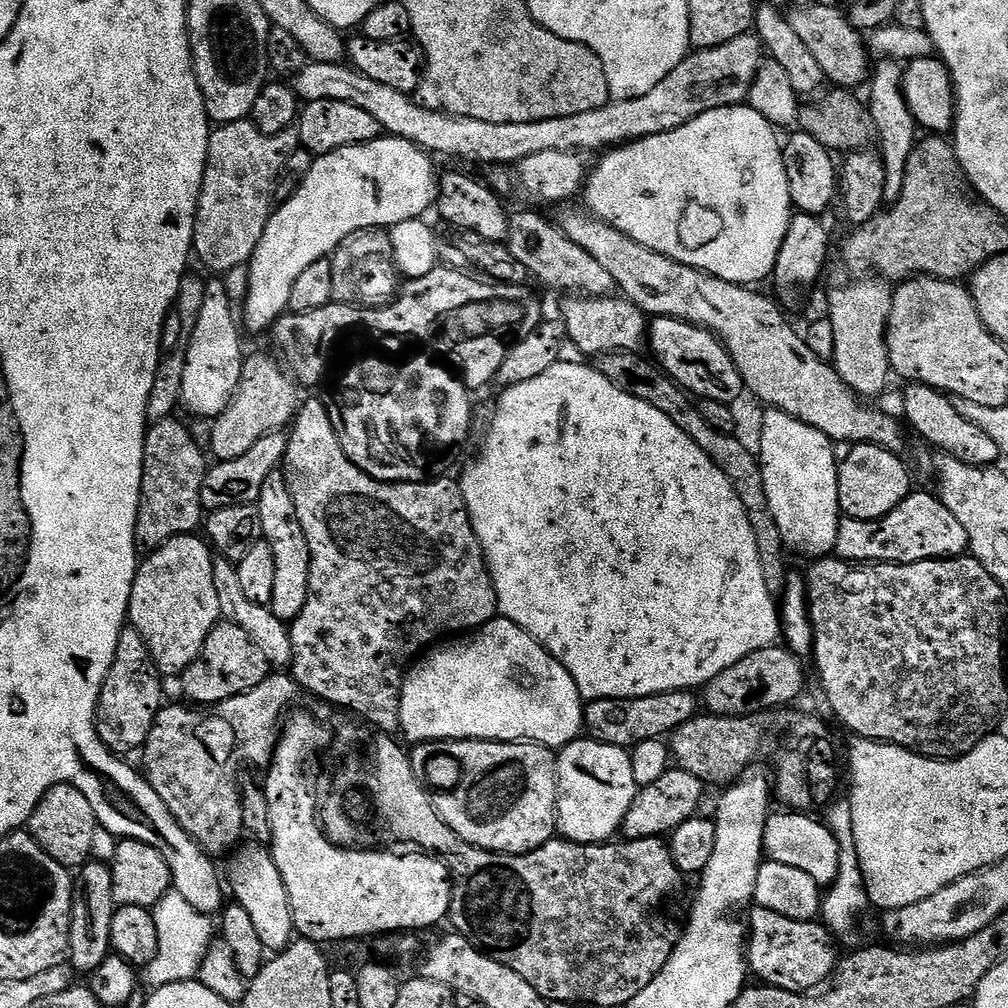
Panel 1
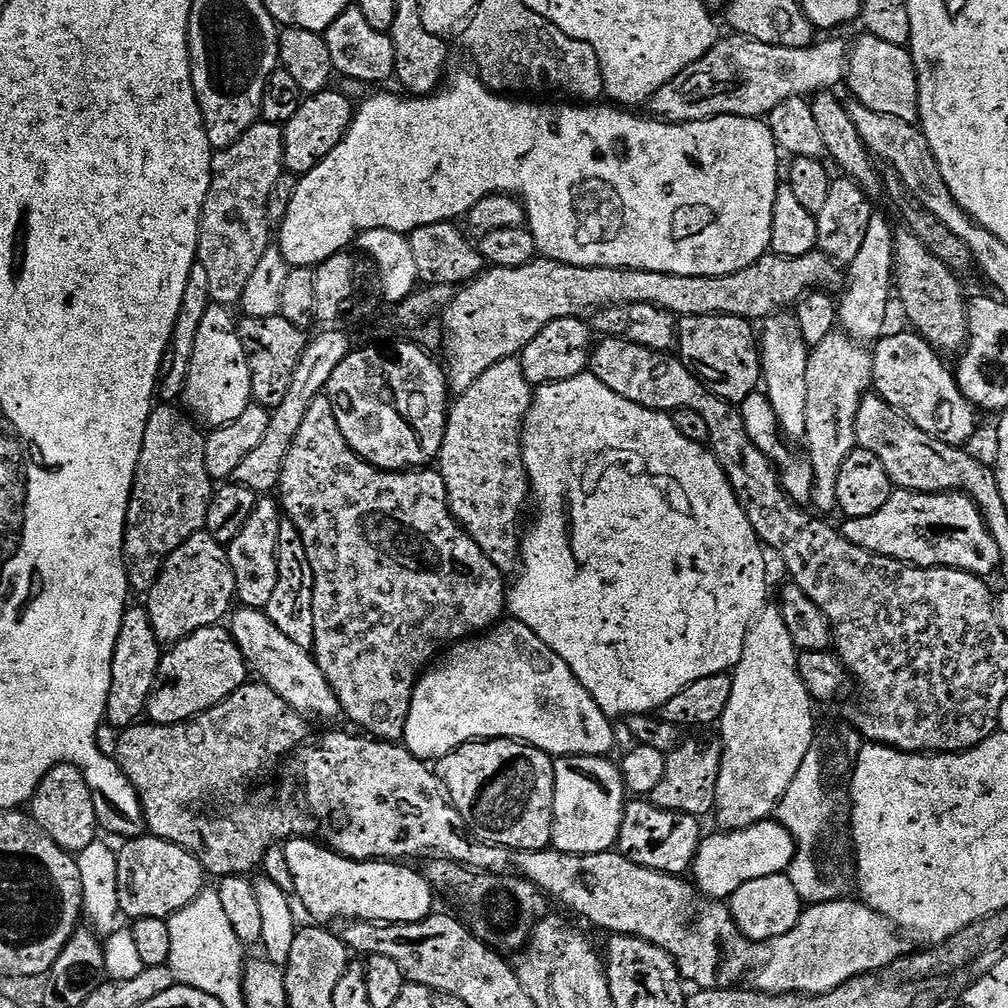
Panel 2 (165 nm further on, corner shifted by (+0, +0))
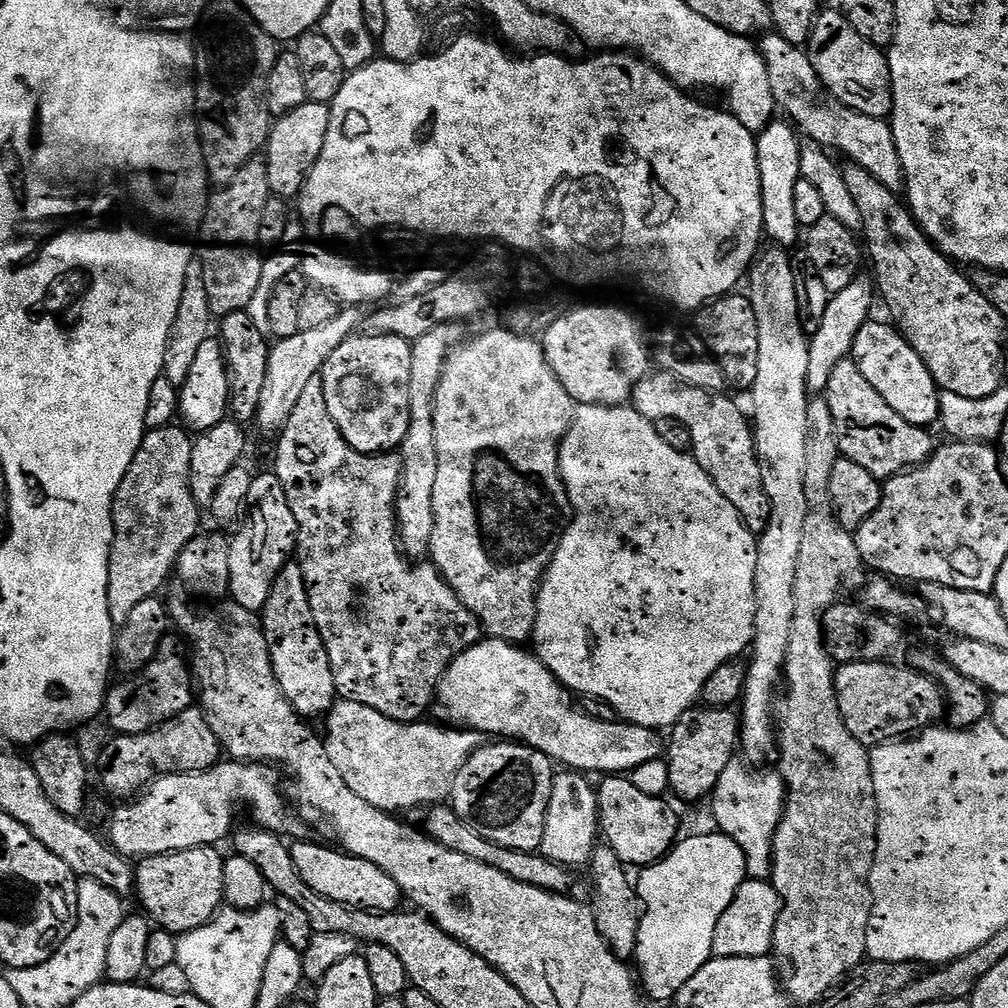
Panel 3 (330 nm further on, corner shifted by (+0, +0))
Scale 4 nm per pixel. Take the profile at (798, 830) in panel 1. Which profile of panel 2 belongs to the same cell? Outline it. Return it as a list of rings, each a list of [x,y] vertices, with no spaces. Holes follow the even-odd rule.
[[[772,818],[758,822],[749,828],[739,828],[737,832],[720,830],[717,833],[717,836],[705,835],[701,839],[696,861],[693,862],[690,869],[690,876],[695,887],[705,897],[721,902],[727,901],[733,896],[738,890],[738,886],[742,886],[754,878],[766,878],[787,873],[798,849],[790,830]]]

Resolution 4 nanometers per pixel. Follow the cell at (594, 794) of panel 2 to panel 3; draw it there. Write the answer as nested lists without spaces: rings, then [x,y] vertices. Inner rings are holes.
[[[560,770],[553,775],[546,826],[538,849],[539,855],[546,857],[547,860],[565,866],[587,865],[591,861],[602,829],[600,807],[596,797],[598,788],[595,783],[591,784],[588,780],[591,779],[587,775],[575,770]]]

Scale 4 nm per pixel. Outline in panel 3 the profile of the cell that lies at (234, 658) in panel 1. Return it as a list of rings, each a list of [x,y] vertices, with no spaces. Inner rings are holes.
[[[172,638],[165,639],[160,646],[160,651],[149,662],[141,672],[135,673],[131,678],[124,678],[121,684],[113,683],[109,687],[108,695],[104,701],[103,719],[108,719],[108,724],[113,729],[113,733],[121,736],[133,736],[149,732],[151,728],[157,728],[160,724],[165,724],[167,720],[173,720],[182,710],[193,707],[194,704],[194,677],[189,661],[182,653],[176,649],[176,644]]]

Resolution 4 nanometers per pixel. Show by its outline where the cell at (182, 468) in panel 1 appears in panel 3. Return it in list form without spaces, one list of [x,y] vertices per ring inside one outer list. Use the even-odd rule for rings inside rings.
[[[167,426],[163,428],[148,428],[142,438],[142,446],[138,446],[138,454],[134,454],[134,462],[130,462],[130,470],[126,470],[126,478],[118,486],[112,503],[112,549],[110,550],[110,570],[116,574],[124,564],[124,596],[128,602],[146,602],[146,598],[157,595],[160,587],[168,580],[168,575],[173,575],[174,569],[180,563],[180,555],[193,538],[201,531],[200,512],[201,505],[196,503],[194,494],[190,490],[190,454],[192,453],[193,437],[183,427]]]

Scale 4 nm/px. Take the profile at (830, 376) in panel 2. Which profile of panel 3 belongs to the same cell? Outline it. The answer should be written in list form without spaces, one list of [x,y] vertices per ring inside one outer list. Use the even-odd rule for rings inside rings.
[[[809,399],[808,433],[806,434],[806,506],[808,509],[806,510],[806,526],[802,534],[802,554],[798,554],[798,578],[794,578],[794,626],[792,627],[792,637],[786,652],[786,662],[782,673],[782,684],[785,689],[788,687],[788,697],[785,698],[784,705],[782,705],[782,700],[778,708],[778,761],[780,760],[778,771],[787,784],[787,800],[784,806],[784,814],[773,839],[770,879],[771,884],[776,887],[777,894],[780,895],[780,917],[774,934],[774,952],[777,957],[780,955],[788,963],[788,968],[792,971],[792,976],[783,977],[782,987],[795,1003],[797,1000],[798,1003],[808,1004],[808,1006],[815,1006],[822,997],[833,991],[847,977],[848,973],[853,972],[858,965],[865,963],[868,954],[866,938],[868,937],[868,927],[872,921],[870,874],[874,870],[874,854],[878,850],[878,826],[880,825],[878,798],[874,794],[874,774],[870,766],[870,752],[869,749],[862,746],[862,742],[858,742],[858,738],[854,738],[854,734],[850,734],[850,730],[846,730],[846,722],[842,722],[842,714],[838,710],[836,687],[834,686],[837,665],[828,653],[828,648],[824,645],[825,610],[841,599],[840,591],[843,588],[852,588],[856,583],[859,585],[865,579],[864,572],[866,573],[864,560],[858,554],[855,535],[849,529],[842,527],[832,513],[830,473],[834,471],[834,462],[838,462],[840,459],[842,457],[838,446],[838,434],[834,430],[834,414],[830,414],[827,399]]]

